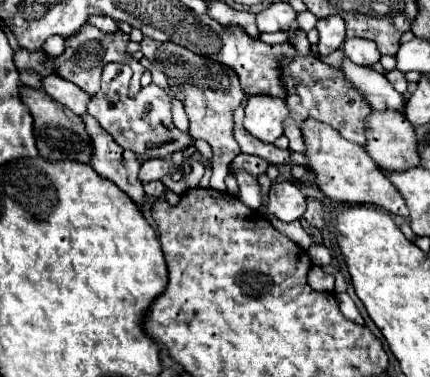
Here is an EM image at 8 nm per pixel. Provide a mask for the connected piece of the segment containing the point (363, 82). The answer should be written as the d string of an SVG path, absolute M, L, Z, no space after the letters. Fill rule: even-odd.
M346 55L342 57L340 71L350 81L350 85L354 85L354 89L358 89L362 93L362 97L366 99L366 103L372 109L404 111L402 95L390 85L390 81L382 73L378 73L370 67L358 67Z

